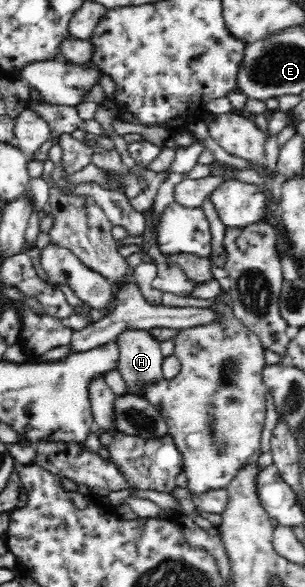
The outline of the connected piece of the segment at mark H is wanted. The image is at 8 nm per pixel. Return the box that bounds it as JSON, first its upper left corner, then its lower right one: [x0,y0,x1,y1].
[117,329,164,396]

